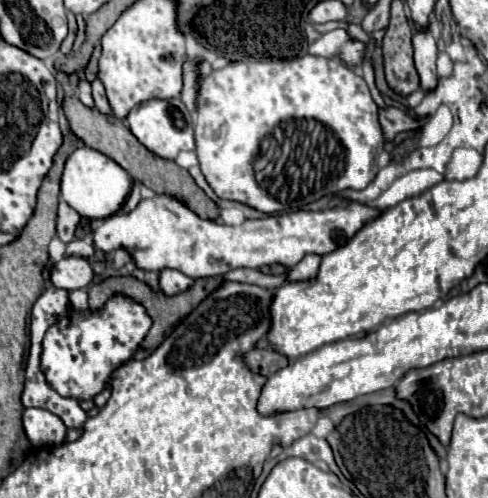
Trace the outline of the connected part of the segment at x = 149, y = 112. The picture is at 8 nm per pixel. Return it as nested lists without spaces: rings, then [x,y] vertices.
[[[150,99],[140,103],[128,113],[128,127],[148,151],[152,151],[162,159],[176,159],[180,151],[192,151],[196,147],[194,123],[190,111],[180,99]]]

